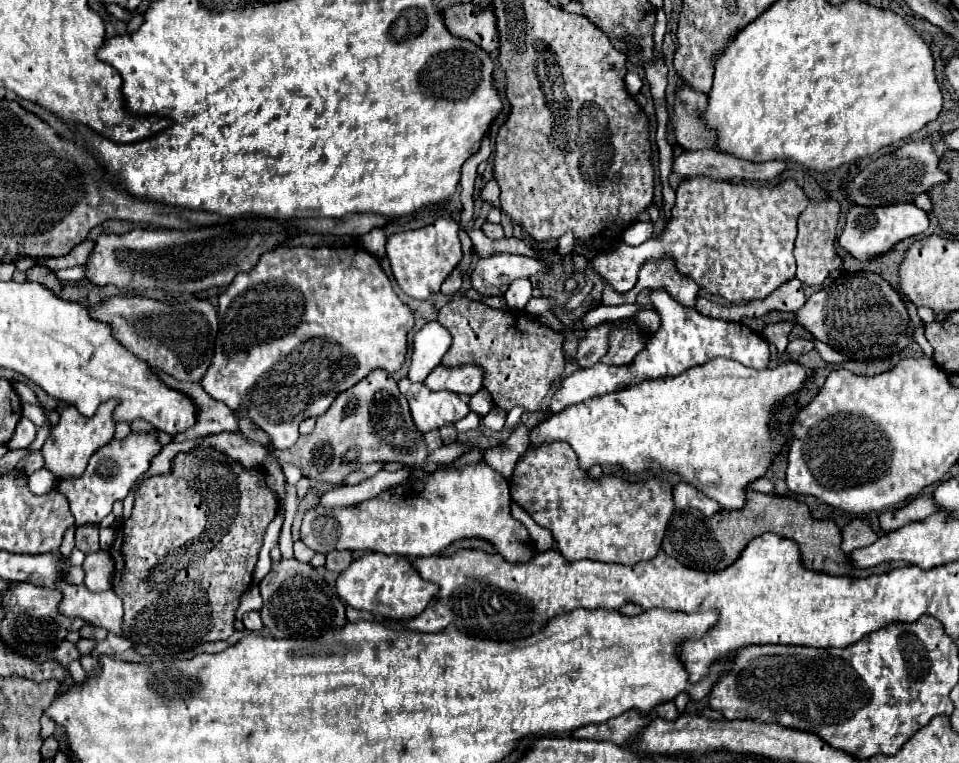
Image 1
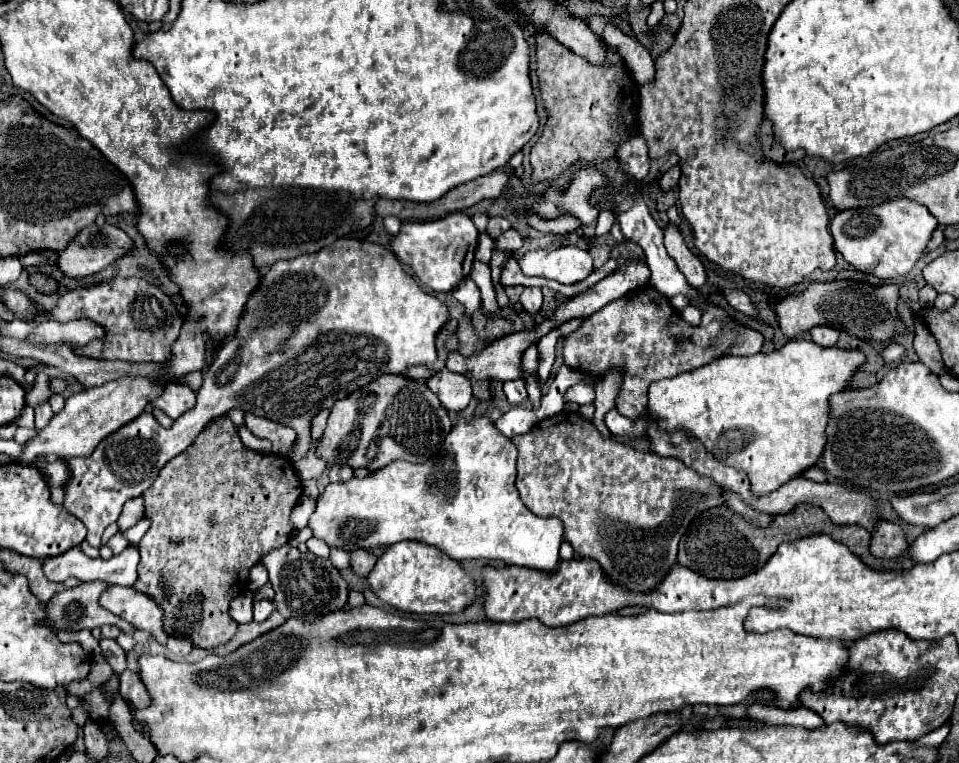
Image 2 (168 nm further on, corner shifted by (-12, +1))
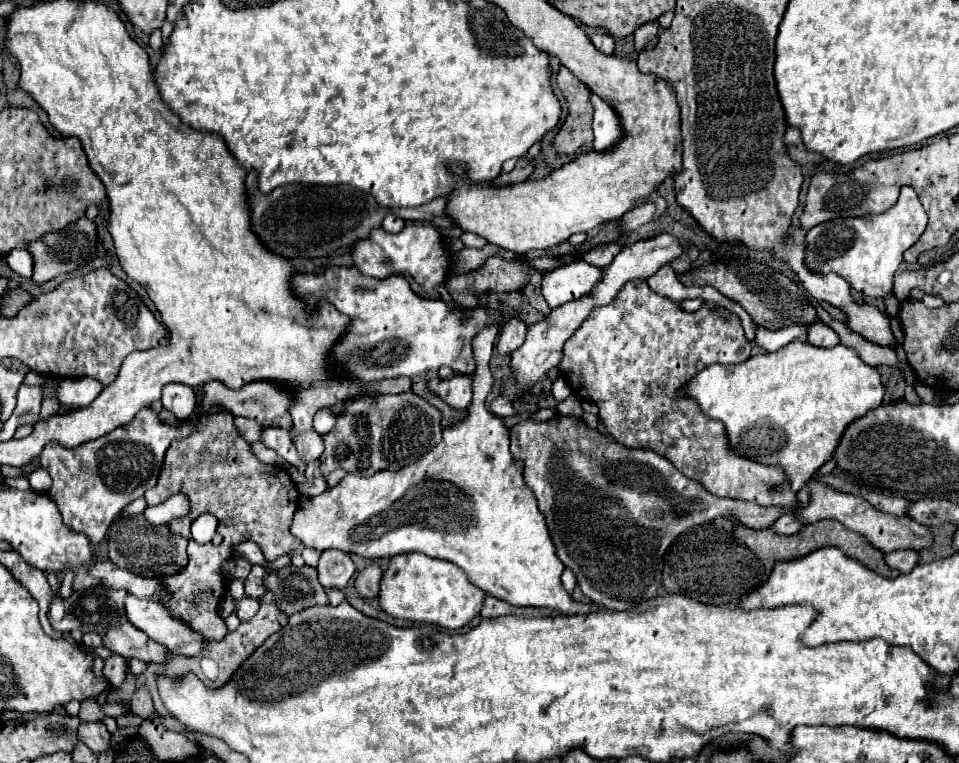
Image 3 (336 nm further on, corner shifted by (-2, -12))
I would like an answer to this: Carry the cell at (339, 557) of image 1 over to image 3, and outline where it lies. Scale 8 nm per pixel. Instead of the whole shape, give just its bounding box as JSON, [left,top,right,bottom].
[355,564,383,600]

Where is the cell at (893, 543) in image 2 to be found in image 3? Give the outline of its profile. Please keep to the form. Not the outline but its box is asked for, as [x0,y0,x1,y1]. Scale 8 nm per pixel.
[885,548,917,572]

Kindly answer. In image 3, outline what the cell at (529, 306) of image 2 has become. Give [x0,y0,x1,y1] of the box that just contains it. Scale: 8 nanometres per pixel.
[499,316,527,354]

